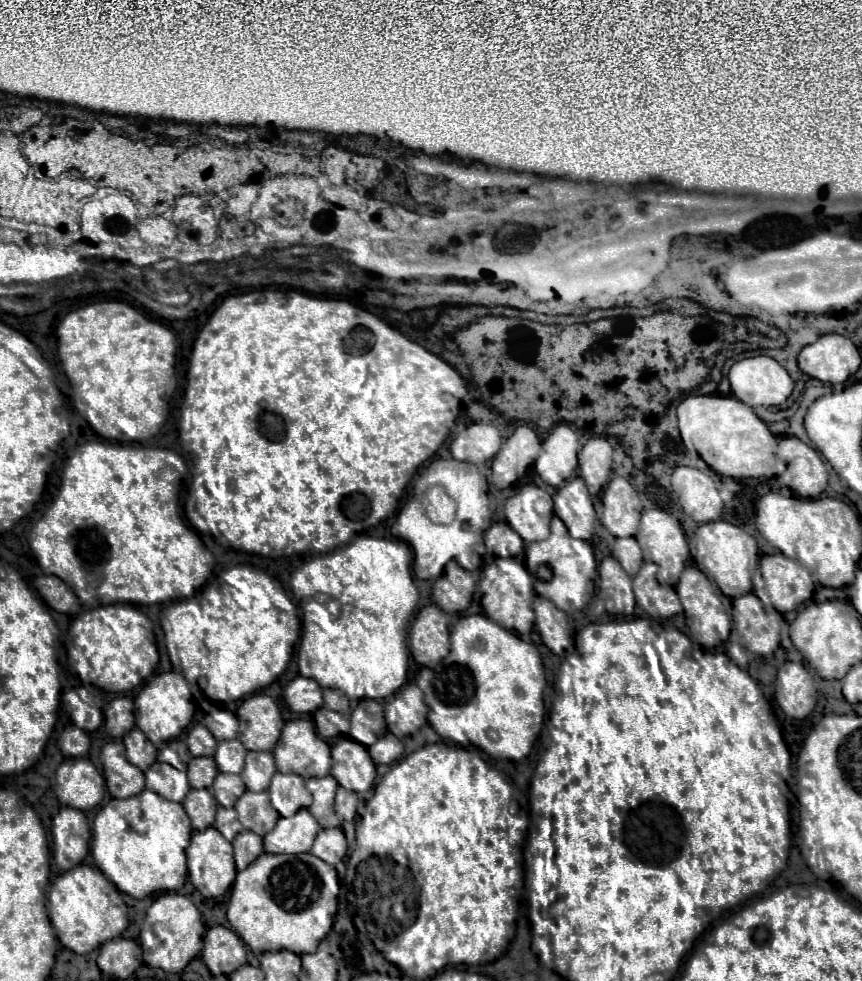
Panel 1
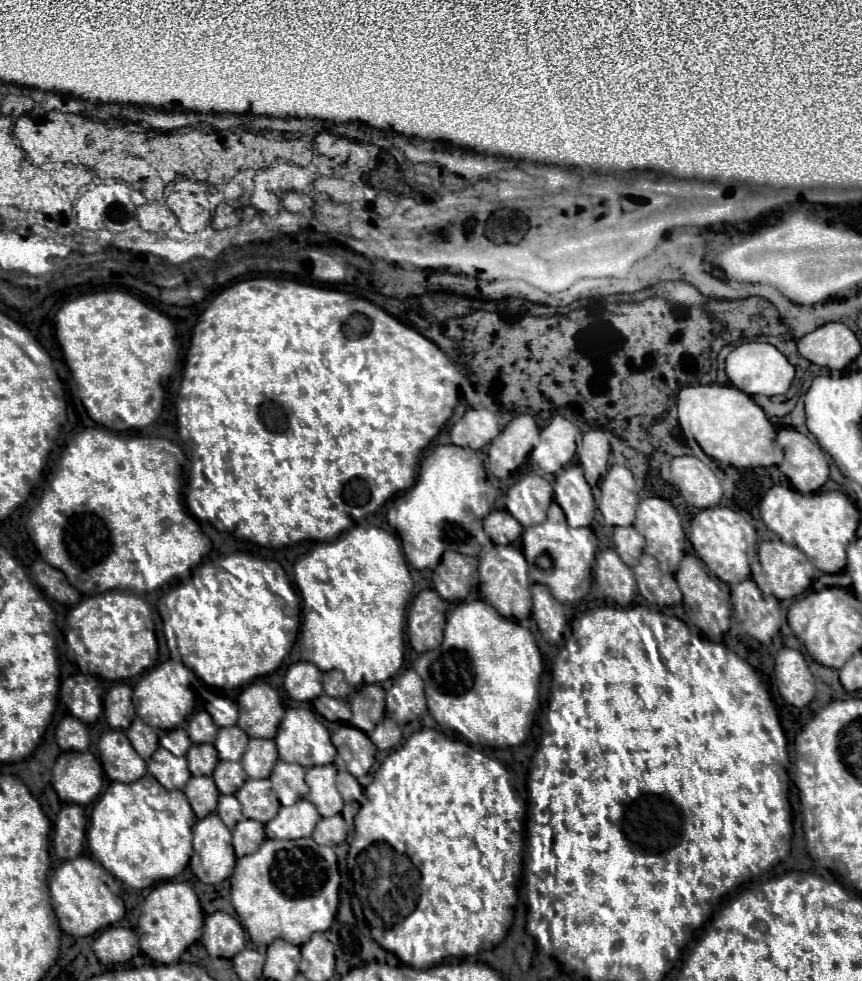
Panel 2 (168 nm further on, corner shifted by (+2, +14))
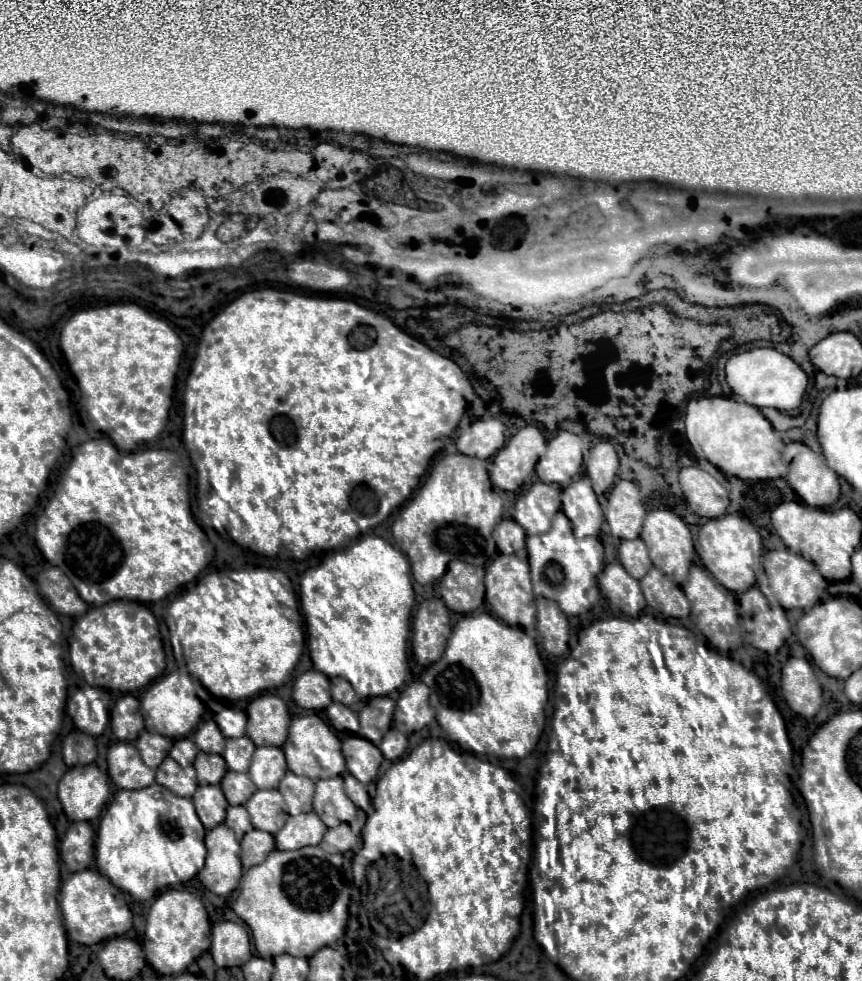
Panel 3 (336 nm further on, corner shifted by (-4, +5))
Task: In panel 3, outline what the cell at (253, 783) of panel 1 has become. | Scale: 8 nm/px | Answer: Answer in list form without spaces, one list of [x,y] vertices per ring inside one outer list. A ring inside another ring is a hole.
[[[278,747],[256,749],[248,775],[258,789],[276,789],[284,773],[286,773],[286,759],[282,749]]]

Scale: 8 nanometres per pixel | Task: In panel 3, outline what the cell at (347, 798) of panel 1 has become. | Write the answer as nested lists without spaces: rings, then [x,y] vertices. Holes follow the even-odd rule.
[[[348,771],[342,773],[342,779],[344,779],[346,795],[352,799],[352,803],[366,813],[374,813],[374,807],[372,807],[372,801],[370,801],[370,795],[368,795],[366,787],[358,779],[354,779]]]

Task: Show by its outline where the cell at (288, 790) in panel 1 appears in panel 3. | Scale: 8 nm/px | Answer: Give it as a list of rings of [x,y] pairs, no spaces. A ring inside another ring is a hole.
[[[288,771],[284,779],[280,781],[278,791],[282,793],[288,813],[290,815],[300,815],[312,811],[312,799],[314,799],[314,781],[304,775],[294,775]]]

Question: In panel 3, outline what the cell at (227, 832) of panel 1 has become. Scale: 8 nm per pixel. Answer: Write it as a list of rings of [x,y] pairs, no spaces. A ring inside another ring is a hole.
[[[238,805],[238,807],[228,807],[228,815],[226,815],[226,821],[224,821],[234,833],[236,833],[236,839],[240,841],[248,831],[252,831],[252,823],[250,823],[250,817],[248,817],[248,811]]]

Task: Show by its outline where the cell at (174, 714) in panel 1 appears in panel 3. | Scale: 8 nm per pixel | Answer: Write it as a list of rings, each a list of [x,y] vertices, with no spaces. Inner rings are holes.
[[[174,671],[174,673],[166,673],[166,675],[158,677],[146,689],[146,693],[140,701],[140,713],[144,717],[144,725],[148,731],[164,735],[164,737],[180,739],[180,737],[186,737],[198,725],[198,721],[204,713],[204,705],[196,697],[194,683],[192,683],[190,675]]]

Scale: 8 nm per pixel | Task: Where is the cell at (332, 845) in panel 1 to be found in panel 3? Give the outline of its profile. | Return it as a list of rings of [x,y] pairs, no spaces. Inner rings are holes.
[[[340,823],[334,829],[328,829],[324,839],[322,839],[322,847],[326,851],[350,851],[361,844],[361,836],[356,836],[348,823]]]

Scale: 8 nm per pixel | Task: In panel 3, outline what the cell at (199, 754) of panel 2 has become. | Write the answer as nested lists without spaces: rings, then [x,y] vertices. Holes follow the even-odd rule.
[[[198,753],[194,767],[196,767],[196,773],[198,773],[200,785],[218,785],[220,779],[224,777],[224,773],[226,773],[226,763],[220,755]]]

